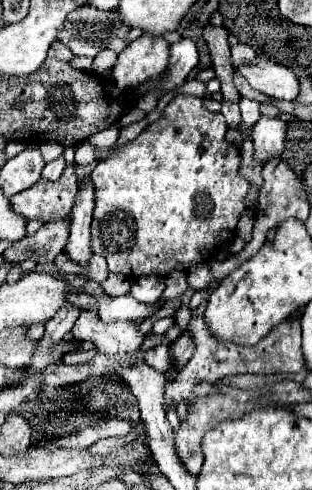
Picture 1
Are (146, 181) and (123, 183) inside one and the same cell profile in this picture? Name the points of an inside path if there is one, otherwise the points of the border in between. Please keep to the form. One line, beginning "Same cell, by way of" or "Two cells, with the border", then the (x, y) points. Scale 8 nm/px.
Same cell, by way of (134, 183)

